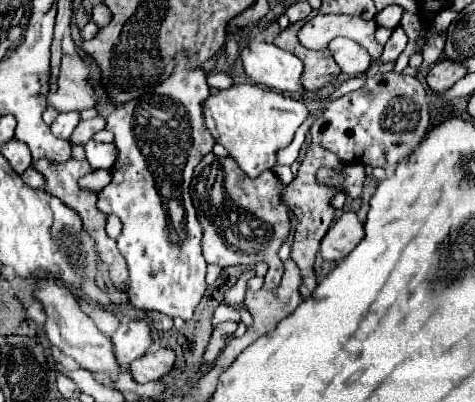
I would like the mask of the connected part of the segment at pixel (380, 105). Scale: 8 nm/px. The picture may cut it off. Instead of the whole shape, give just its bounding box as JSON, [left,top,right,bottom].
[311,72,429,168]

